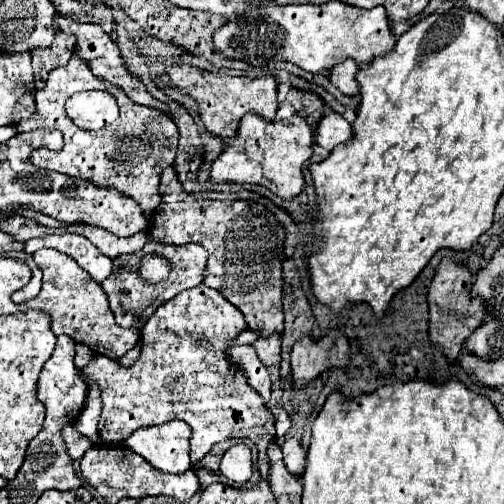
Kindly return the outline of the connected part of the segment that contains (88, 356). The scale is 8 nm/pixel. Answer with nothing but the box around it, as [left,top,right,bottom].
[74,345,94,369]

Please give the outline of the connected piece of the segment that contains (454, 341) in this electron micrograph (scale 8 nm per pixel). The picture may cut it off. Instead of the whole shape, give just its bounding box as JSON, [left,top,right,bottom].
[428,257,486,363]

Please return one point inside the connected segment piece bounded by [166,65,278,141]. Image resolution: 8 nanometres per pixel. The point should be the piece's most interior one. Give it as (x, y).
(222, 100)

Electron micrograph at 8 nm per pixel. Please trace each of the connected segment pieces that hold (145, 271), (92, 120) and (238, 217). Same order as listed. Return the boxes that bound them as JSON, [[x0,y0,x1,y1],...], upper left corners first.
[[140,255,170,281],[66,91,118,129],[148,167,286,337]]

